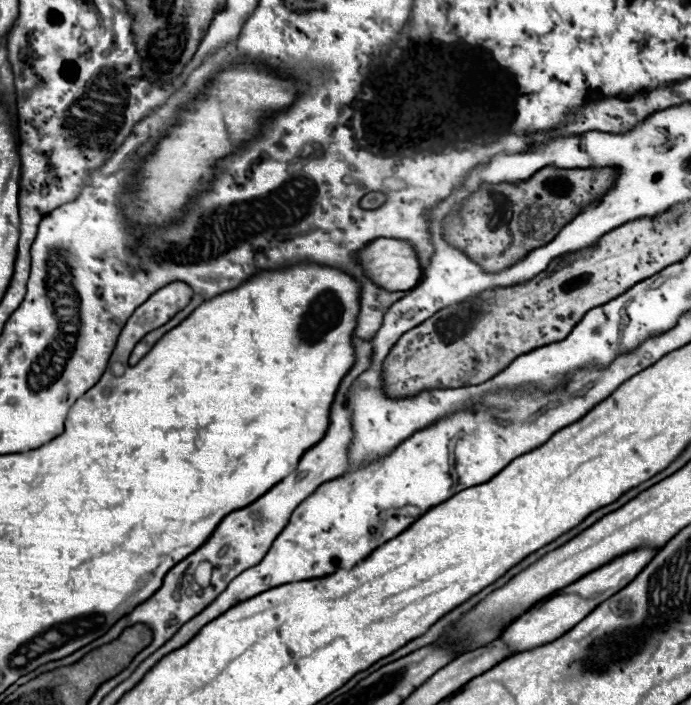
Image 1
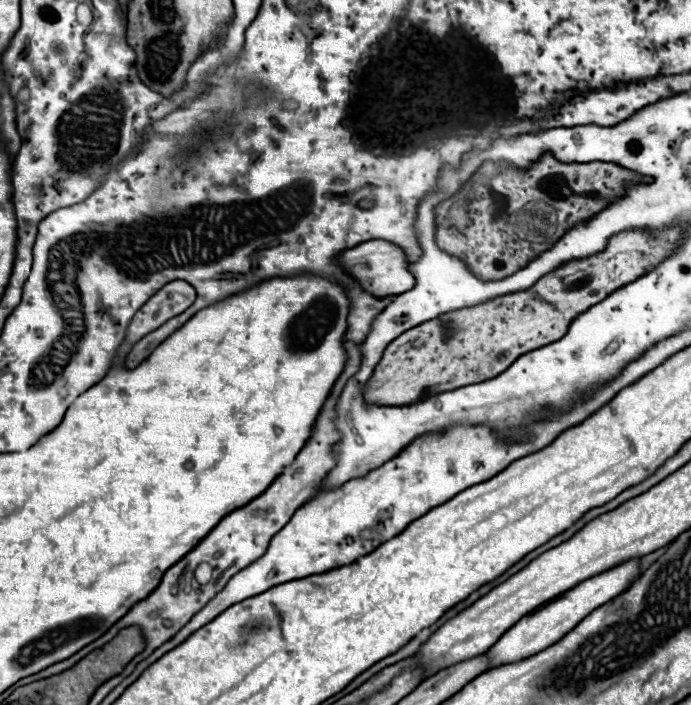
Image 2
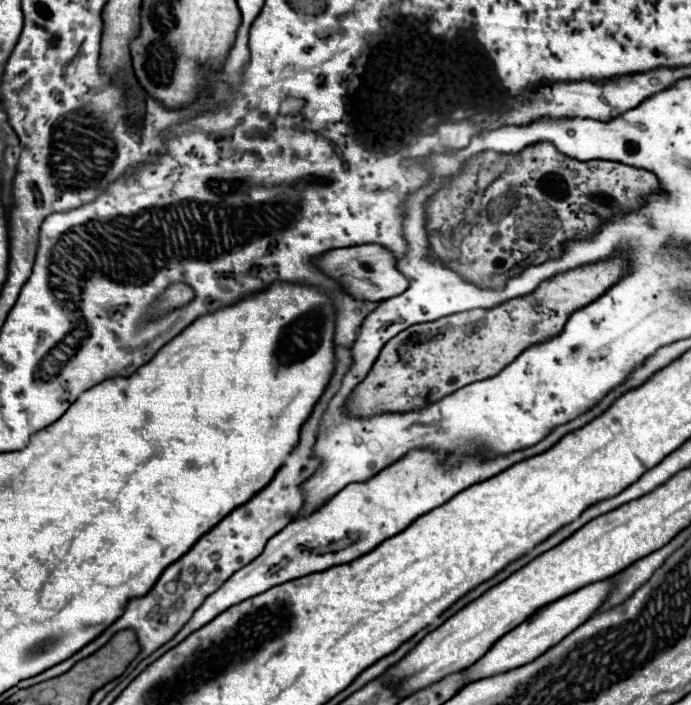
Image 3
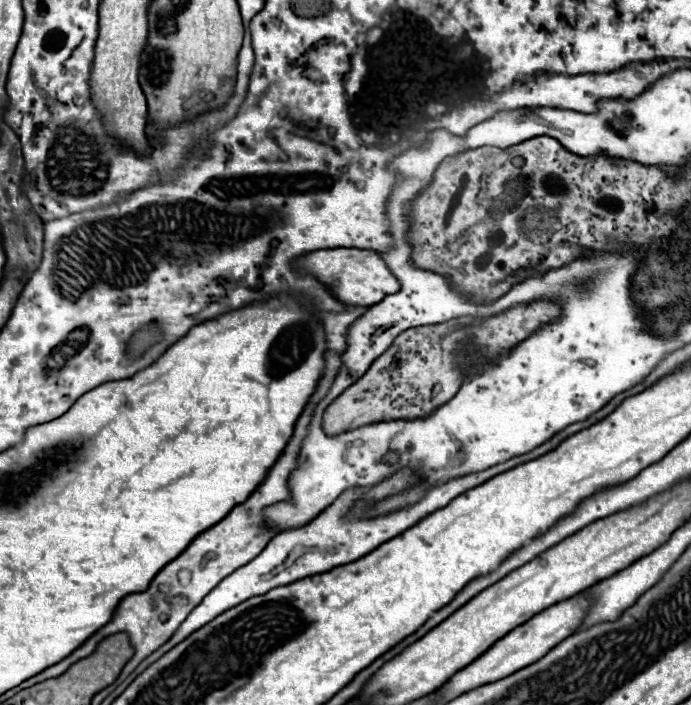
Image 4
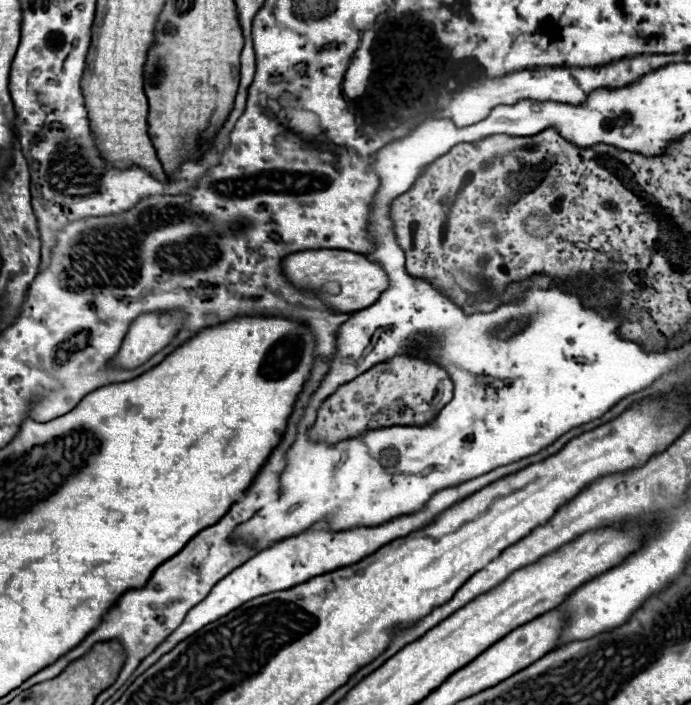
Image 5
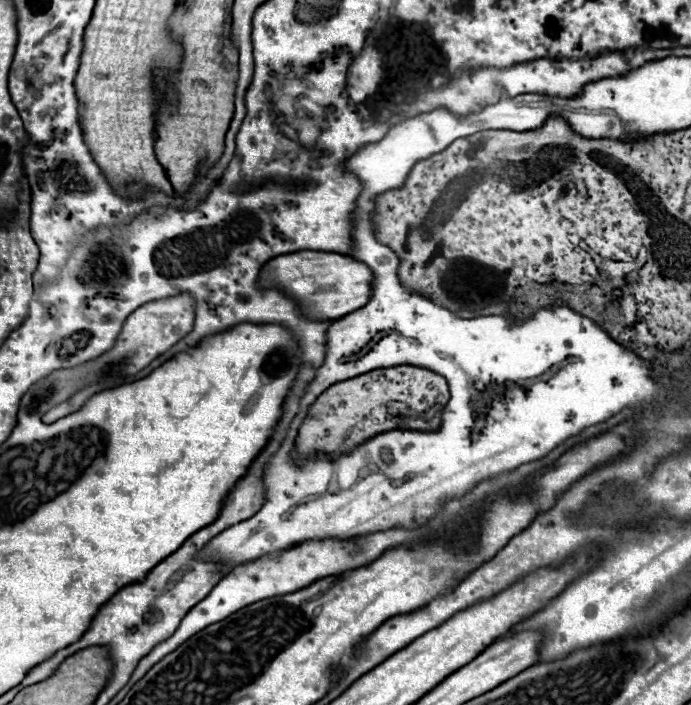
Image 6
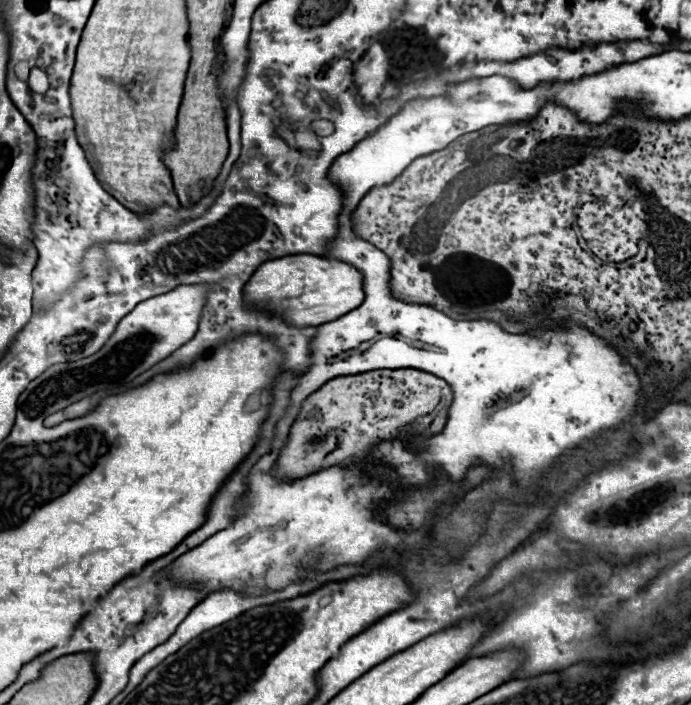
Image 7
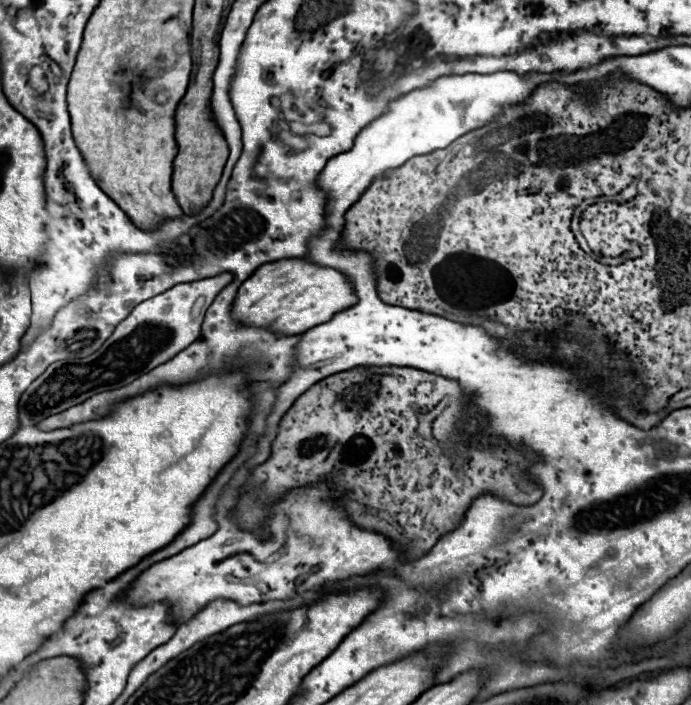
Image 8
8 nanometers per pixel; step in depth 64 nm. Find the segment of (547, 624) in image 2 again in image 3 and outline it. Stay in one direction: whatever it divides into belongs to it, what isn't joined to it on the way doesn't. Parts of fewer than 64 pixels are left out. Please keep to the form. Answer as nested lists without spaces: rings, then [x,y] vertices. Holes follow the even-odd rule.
[[[614,578],[588,584],[586,588],[580,588],[580,592],[572,592],[570,596],[566,596],[562,600],[556,600],[550,606],[540,608],[526,622],[518,624],[514,630],[504,634],[478,662],[474,662],[470,668],[466,668],[462,686],[468,686],[472,682],[478,682],[478,680],[484,680],[484,678],[492,678],[492,676],[510,672],[514,668],[520,668],[524,664],[534,662],[538,656],[548,652],[554,644],[558,644],[570,632],[574,632],[578,626],[582,626],[590,618],[590,612],[594,612],[594,608],[598,608],[598,604],[602,604],[602,600],[606,600],[606,588],[610,588],[610,580],[614,580]]]

